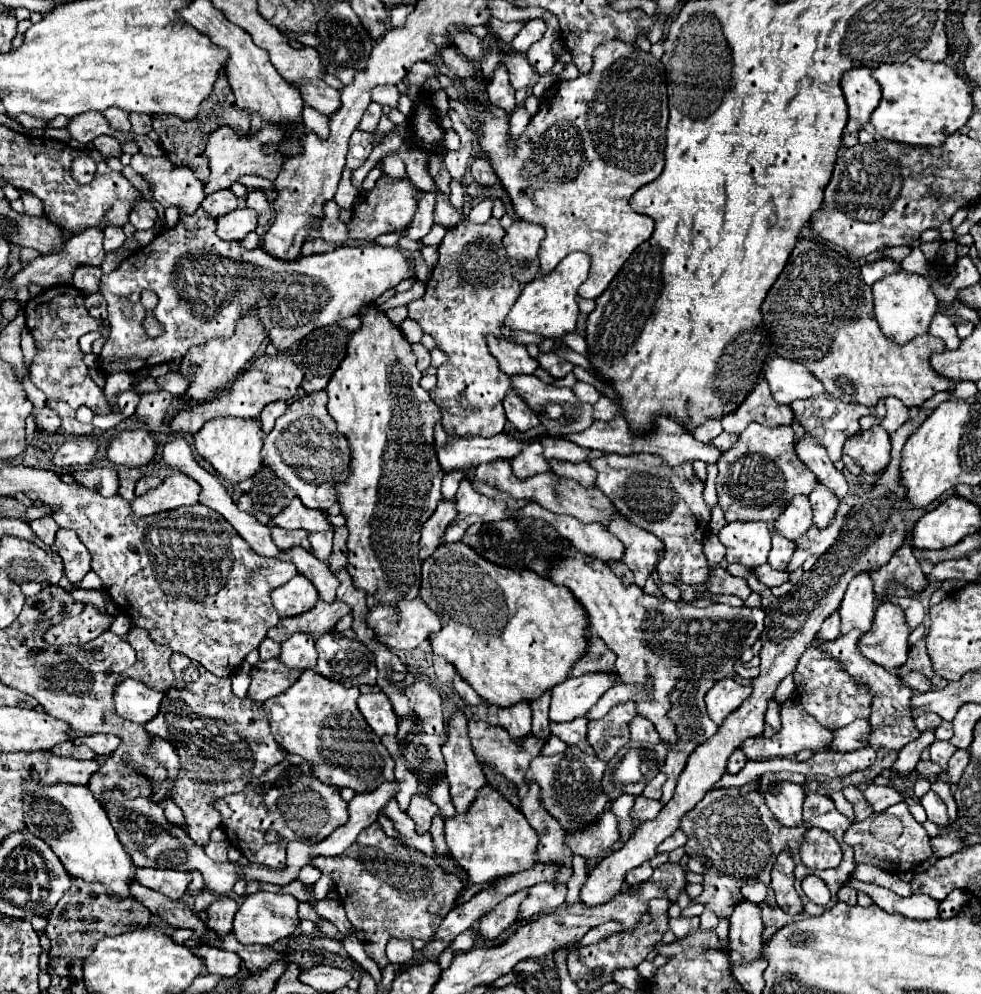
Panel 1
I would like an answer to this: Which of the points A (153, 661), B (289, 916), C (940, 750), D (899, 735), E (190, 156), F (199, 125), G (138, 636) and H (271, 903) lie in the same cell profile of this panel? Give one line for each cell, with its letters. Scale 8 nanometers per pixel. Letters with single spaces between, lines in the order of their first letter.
A G
B H
C
D
E F

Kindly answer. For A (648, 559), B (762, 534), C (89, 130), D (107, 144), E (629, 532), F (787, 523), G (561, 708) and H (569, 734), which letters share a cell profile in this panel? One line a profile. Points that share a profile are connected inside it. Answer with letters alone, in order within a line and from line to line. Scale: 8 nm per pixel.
A E
B
C
D
F
G
H

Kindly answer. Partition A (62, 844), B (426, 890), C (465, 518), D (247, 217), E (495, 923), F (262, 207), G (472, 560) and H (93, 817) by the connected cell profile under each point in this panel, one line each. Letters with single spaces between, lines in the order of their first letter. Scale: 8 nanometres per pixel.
A H
B
C
D
E
F
G

